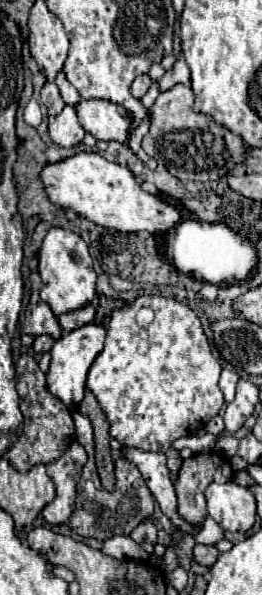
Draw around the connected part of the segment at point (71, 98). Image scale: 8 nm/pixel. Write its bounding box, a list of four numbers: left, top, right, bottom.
[55,70,81,106]

